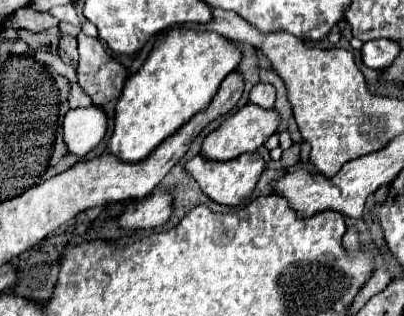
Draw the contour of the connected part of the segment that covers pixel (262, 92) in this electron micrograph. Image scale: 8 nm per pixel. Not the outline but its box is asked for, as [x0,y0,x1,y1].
[250,82,276,108]

